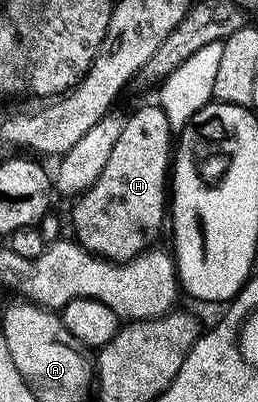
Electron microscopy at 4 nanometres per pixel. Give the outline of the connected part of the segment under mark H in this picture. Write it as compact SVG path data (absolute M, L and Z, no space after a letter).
M158 105L142 107L134 116L131 114L124 125L124 133L120 133L120 141L116 141L112 148L108 165L104 165L104 173L100 173L94 184L73 200L77 242L94 255L113 259L116 263L134 259L147 250L157 240L154 238L162 227L162 218L168 215L168 188L172 183L172 152L175 147L175 132L170 130L168 119Z

